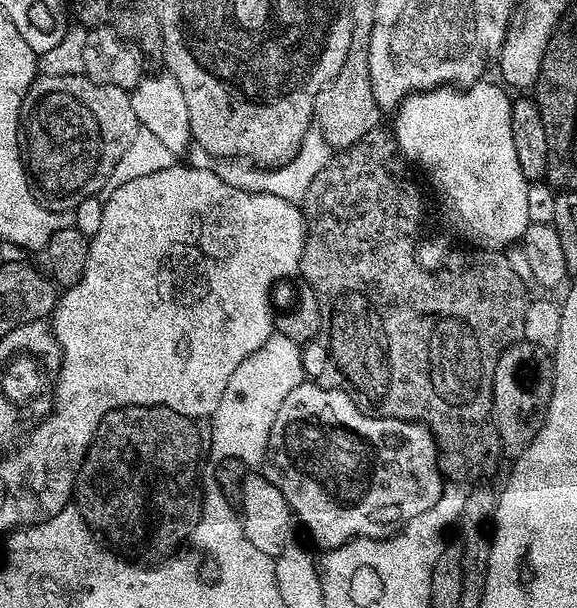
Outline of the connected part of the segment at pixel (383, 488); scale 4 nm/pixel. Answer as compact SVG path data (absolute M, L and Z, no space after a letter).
M303 381L288 397L284 397L284 405L280 405L280 413L276 413L276 421L272 421L272 433L268 437L268 449L264 460L264 474L280 493L284 493L284 501L288 501L293 518L306 526L308 534L314 538L315 548L329 549L344 545L349 539L386 539L402 530L403 523L409 523L412 517L424 513L424 509L432 509L436 501L442 496L444 486L443 468L438 466L438 445L434 442L434 435L430 428L408 419L377 419L364 414L359 407L350 400L345 390L333 387L320 387L317 382Z

